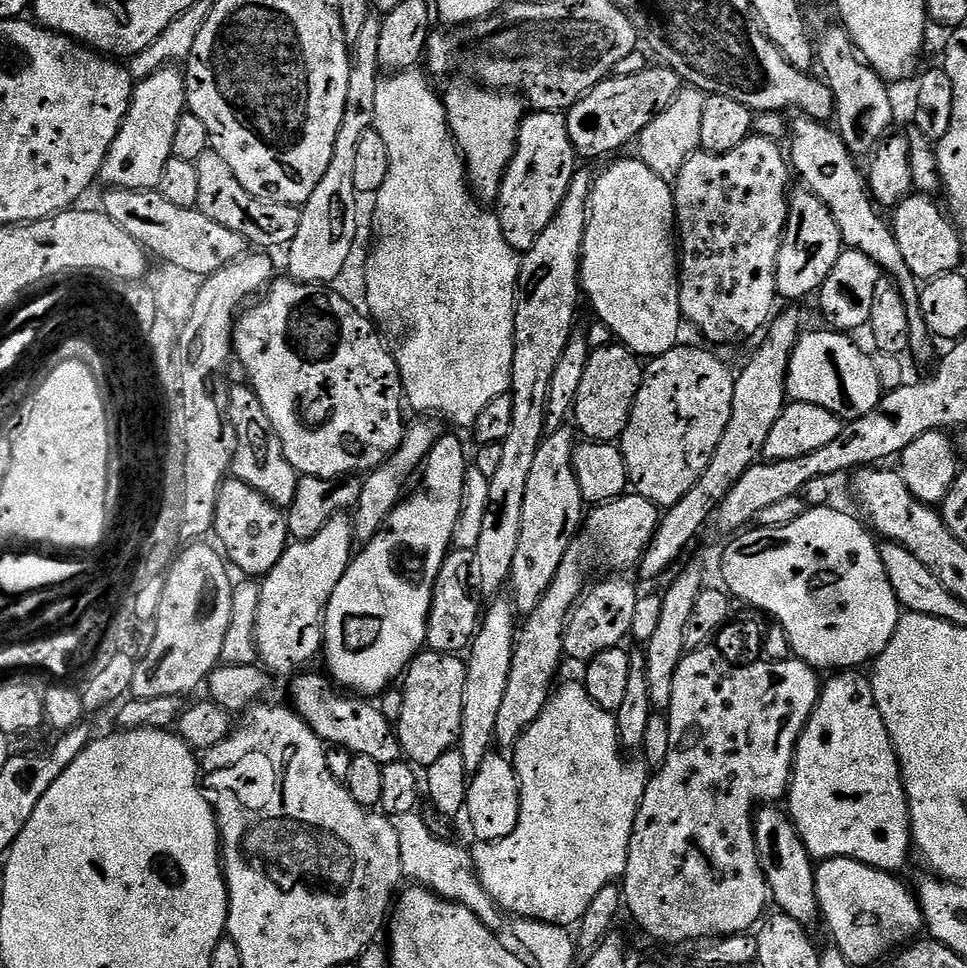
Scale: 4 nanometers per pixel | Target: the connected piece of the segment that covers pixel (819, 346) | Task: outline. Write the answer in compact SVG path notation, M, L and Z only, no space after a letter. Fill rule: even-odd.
M805 331L794 346L788 363L787 399L798 404L822 406L822 410L830 410L845 422L870 414L882 395L880 372L875 362L852 341L855 339L851 335L823 331Z

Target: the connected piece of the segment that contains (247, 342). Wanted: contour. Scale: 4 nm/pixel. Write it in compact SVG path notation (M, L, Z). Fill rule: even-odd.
M291 278L283 279L273 279L266 294L261 295L255 303L248 306L253 306L253 308L245 307L239 313L238 319L230 332L230 343L235 359L246 368L248 384L258 394L258 402L262 402L262 410L266 410L266 418L270 418L270 426L274 426L274 434L278 434L278 438L282 442L282 450L286 454L290 466L294 466L297 474L300 476L316 476L319 480L339 480L351 477L353 474L360 474L356 472L367 474L378 465L385 463L388 457L394 454L394 450L398 450L398 446L404 437L406 401L404 387L400 381L400 367L396 364L396 357L390 351L390 348L388 352L383 338L376 333L378 331L377 325L361 309L360 313L346 297L332 292L336 290L329 290L327 287L318 284L299 284Z

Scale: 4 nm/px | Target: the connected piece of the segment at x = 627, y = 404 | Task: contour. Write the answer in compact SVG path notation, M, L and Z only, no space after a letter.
M611 342L589 351L582 383L578 386L578 398L572 407L572 416L576 420L575 431L585 441L598 444L619 441L626 430L632 407L638 398L638 390L644 381L644 369L641 357L635 356L619 342Z

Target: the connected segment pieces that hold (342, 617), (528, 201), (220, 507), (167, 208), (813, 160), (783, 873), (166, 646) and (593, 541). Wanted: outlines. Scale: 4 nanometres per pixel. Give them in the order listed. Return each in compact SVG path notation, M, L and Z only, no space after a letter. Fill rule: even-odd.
M441 435L440 441L430 450L428 459L422 465L422 477L424 476L424 485L413 494L412 497L401 499L395 510L386 518L386 522L378 530L378 534L374 534L372 540L367 541L363 545L364 552L357 551L353 555L352 562L349 564L346 574L342 574L342 582L338 582L338 586L334 586L334 594L330 598L328 607L324 609L324 647L322 649L322 660L328 663L326 669L327 675L341 689L347 690L352 694L359 694L364 698L376 698L381 694L389 691L392 684L401 679L404 673L408 671L408 664L416 657L426 644L426 626L428 625L428 615L430 614L430 606L434 598L434 586L438 574L442 570L445 558L448 557L450 549L453 547L452 539L454 538L454 530L456 523L460 520L460 512L464 509L464 483L468 477L468 469L470 467L470 456L464 453L464 444L456 436Z
M529 111L524 117L516 139L516 153L508 164L494 214L502 226L506 242L518 254L528 252L538 242L542 230L550 226L570 182L578 170L578 157L570 142L568 117L562 112Z
M235 478L225 479L218 490L212 532L220 539L219 547L227 563L248 578L267 576L274 566L278 566L278 558L282 558L290 543L285 509L274 506L258 490L254 490L254 486L246 486L246 482Z
M113 188L105 193L102 210L108 217L118 222L118 226L122 226L122 230L126 230L126 234L130 234L130 238L134 238L155 259L157 256L164 264L180 266L188 272L189 276L195 278L213 276L218 270L222 270L227 264L233 264L235 260L239 260L249 251L250 245L242 238L242 234L234 234L234 230L226 230L226 226L218 226L214 218L206 218L206 214L202 214L197 207L173 206L167 198L162 198L158 190L139 192L138 190Z
M797 115L792 124L792 152L790 148L790 164L800 175L799 183L813 192L817 198L834 214L834 222L838 222L838 230L844 239L845 249L853 248L866 258L870 258L879 266L881 273L895 280L898 290L902 290L902 298L906 302L906 314L910 318L911 355L920 360L928 360L932 356L933 337L928 331L920 309L921 285L916 275L906 266L906 258L902 258L902 249L896 241L896 233L889 221L879 216L877 205L871 192L868 191L865 173L859 168L857 157L842 142L839 132L827 123L810 120L806 116Z
M780 806L757 807L752 817L754 846L758 850L758 862L768 883L770 900L777 904L783 915L794 918L794 922L805 926L819 925L820 903L816 893L816 864L806 850L791 816Z
M192 542L187 546L179 549L178 555L175 560L172 561L172 565L167 571L164 579L164 589L162 590L161 604L158 606L155 621L157 624L157 634L154 637L154 646L151 647L150 652L146 654L143 660L137 663L134 670L134 678L131 686L131 695L137 700L145 700L146 698L170 698L171 696L183 696L187 697L188 692L192 692L196 687L203 685L207 681L208 676L221 663L221 656L223 654L223 642L226 639L226 632L230 628L231 622L231 596L233 587L233 577L228 577L230 573L229 565L226 563L225 557L221 555L215 547L211 548L210 545L204 544L208 542Z
M625 494L617 500L609 500L606 504L597 504L587 513L582 524L582 540L584 536L585 542L596 551L598 559L604 560L608 556L609 562L616 568L635 569L654 538L661 515L661 509L657 508L654 502L635 494Z

